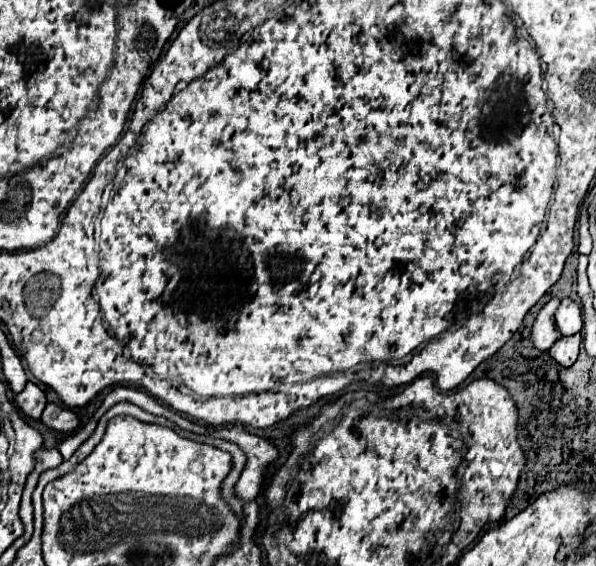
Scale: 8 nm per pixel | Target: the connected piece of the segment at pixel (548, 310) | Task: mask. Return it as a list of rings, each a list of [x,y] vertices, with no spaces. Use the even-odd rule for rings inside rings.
[[[553,297],[551,301],[547,301],[533,323],[531,341],[541,351],[549,351],[549,347],[561,337],[561,333],[555,325],[555,309],[559,307],[559,301],[561,301],[561,297]]]

